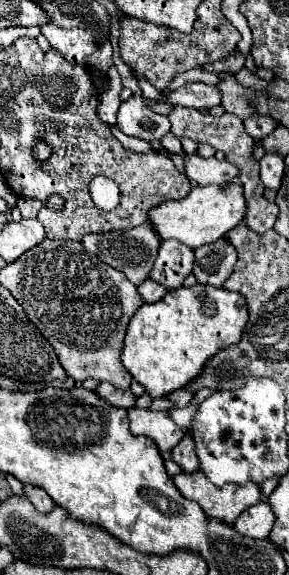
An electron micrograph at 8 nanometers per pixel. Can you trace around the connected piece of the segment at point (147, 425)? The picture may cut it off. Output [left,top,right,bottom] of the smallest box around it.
[128,406,184,452]

